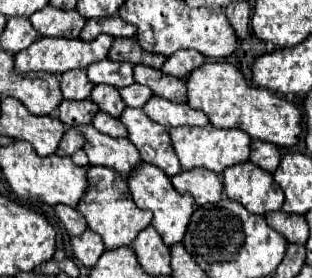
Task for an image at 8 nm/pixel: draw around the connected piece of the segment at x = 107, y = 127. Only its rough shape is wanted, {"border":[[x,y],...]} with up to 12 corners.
{"border":[[103,111],[93,127],[109,137],[127,137],[123,123]]}

